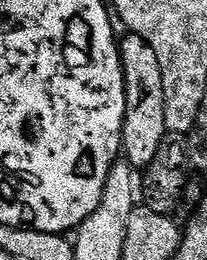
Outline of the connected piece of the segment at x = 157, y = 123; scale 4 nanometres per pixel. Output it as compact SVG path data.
M130 33L124 34L119 43L119 60L123 66L123 80L127 90L127 108L123 118L123 146L121 155L132 168L146 169L157 157L157 149L161 149L164 139L168 138L169 132L165 125L165 89L161 85L161 65L157 65L157 53L149 49L149 45L141 37Z

